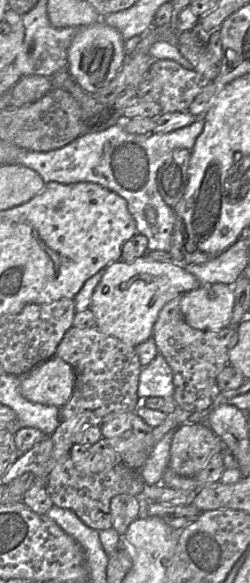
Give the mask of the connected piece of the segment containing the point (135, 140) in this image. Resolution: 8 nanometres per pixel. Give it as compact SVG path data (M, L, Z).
M197 117L192 124L186 127L168 133L143 135L128 133L122 123L117 123L101 132L82 134L73 142L59 149L48 152L24 151L24 154L17 159L17 163L36 171L45 183L73 184L92 182L117 193L127 201L128 210L136 221L137 233L148 238L148 250L169 252L171 249L175 216L173 209L165 203L157 189L157 172L175 149L183 148L191 151L203 128L204 120L202 117Z

